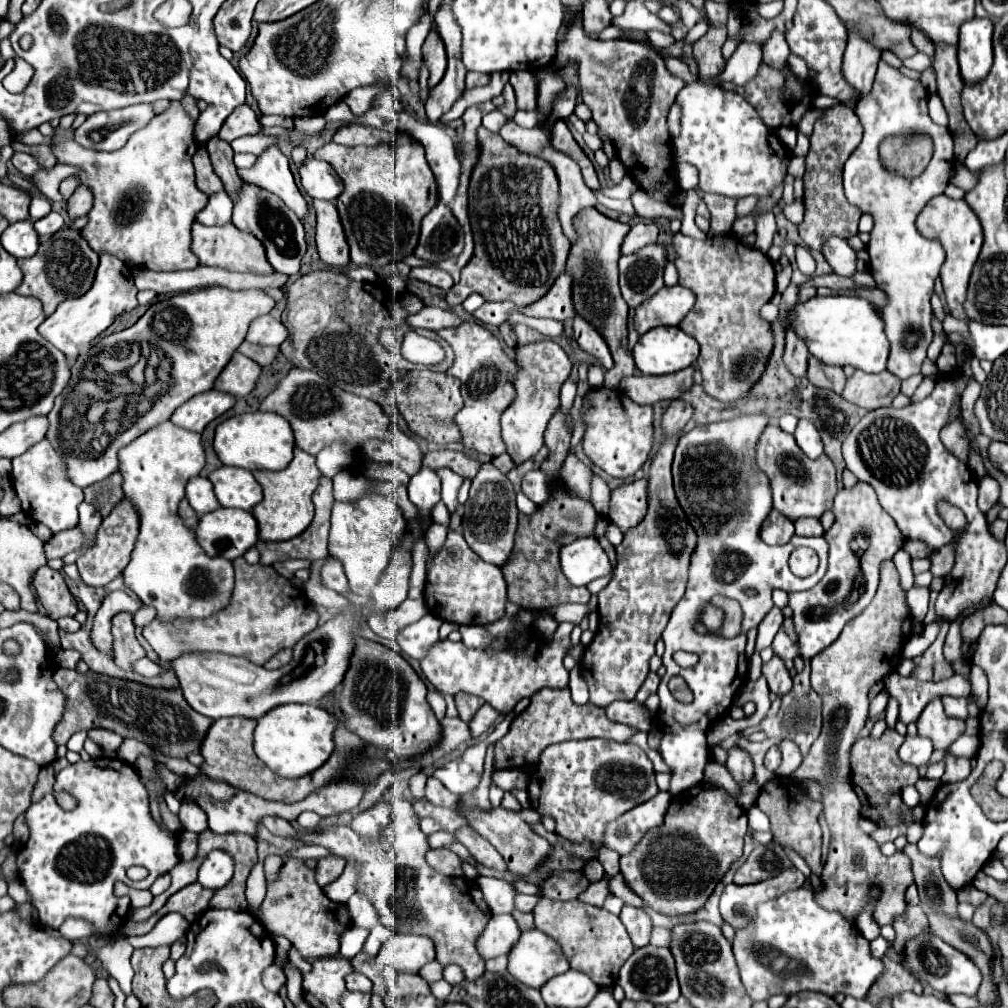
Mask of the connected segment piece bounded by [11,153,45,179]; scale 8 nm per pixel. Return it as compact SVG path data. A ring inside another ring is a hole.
M15 153L13 155L13 159L11 159L11 163L19 169L19 173L23 173L25 177L33 177L35 173L39 173L39 171L45 171L45 167L33 157L33 155L29 155L29 153Z

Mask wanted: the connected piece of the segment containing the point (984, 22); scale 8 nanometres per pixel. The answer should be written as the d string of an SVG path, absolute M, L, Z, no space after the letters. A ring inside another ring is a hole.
M971 17L959 29L959 67L967 83L981 81L991 69L993 29L989 17Z

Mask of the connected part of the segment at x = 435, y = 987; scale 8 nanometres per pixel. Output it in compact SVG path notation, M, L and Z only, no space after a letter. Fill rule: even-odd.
M444 979L430 983L429 986L433 996L440 1002L444 1002L452 991L452 986Z

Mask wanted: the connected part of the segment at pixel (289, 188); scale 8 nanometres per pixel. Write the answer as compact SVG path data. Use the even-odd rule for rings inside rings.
M269 147L259 155L253 169L241 169L239 177L249 185L259 185L269 193L277 195L293 213L303 221L309 213L307 201L295 185L293 173L289 169L287 157L279 151L279 147Z

